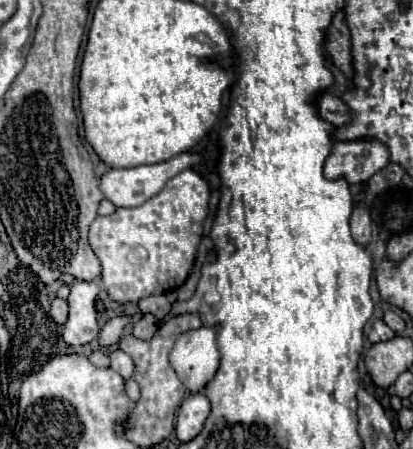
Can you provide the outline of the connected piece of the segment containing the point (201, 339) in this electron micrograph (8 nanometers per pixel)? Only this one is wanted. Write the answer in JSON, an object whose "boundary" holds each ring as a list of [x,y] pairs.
{"boundary":[[[200,327],[182,333],[170,353],[170,365],[190,393],[204,391],[220,365],[214,331]]]}

